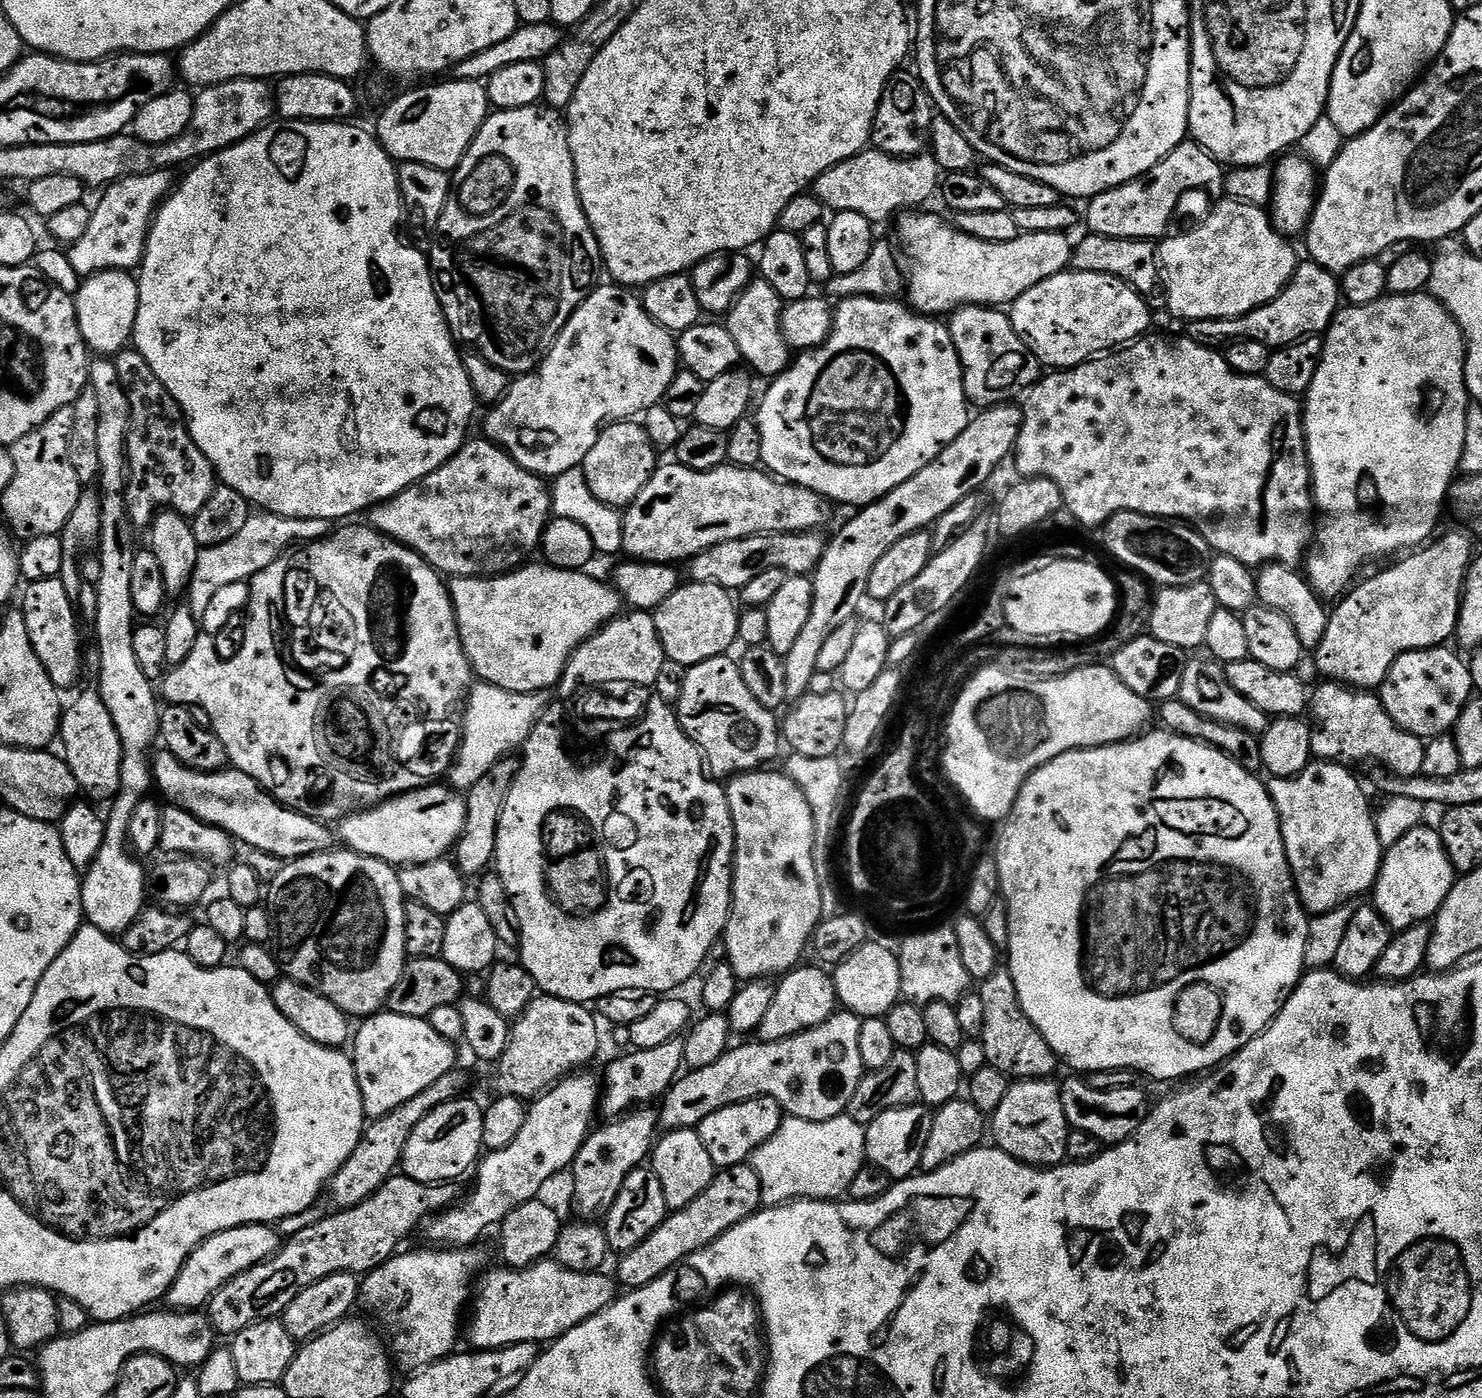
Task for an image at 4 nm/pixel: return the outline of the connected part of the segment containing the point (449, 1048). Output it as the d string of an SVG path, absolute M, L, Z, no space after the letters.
M381 1010L376 1015L367 1017L361 1024L364 1025L361 1028L357 1027L351 1037L350 1055L354 1074L358 1078L358 1090L362 1094L365 1117L377 1118L390 1114L391 1111L398 1109L398 1106L410 1101L410 1098L417 1097L422 1090L434 1085L438 1078L442 1078L448 1071L457 1067L457 1045L442 1038L442 1034L438 1034L438 1030L434 1030L434 1026L430 1026L427 1019L406 1018Z

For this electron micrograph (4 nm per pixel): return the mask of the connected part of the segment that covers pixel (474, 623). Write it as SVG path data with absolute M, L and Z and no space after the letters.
M539 563L502 576L461 576L451 581L460 641L473 673L485 684L511 692L555 689L572 651L621 615L620 593L611 583L603 584L584 570L571 572Z

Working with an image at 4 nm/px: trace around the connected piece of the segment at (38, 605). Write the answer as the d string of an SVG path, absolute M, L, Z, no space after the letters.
M59 578L54 580L33 580L24 592L22 611L26 618L26 630L30 630L30 642L34 642L34 654L38 654L38 662L46 666L46 674L56 683L57 688L67 690L80 676L80 667L84 664L84 656L80 653L80 628L76 625L74 601L67 597L66 589Z

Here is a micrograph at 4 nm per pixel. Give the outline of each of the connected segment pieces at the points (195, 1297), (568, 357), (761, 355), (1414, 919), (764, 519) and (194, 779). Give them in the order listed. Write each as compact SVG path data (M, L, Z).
M243 1224L230 1230L222 1230L208 1240L202 1241L186 1258L182 1270L178 1270L178 1278L168 1287L166 1304L177 1312L194 1312L203 1309L210 1297L219 1288L226 1286L238 1274L266 1262L279 1252L282 1237L271 1224Z
M608 282L605 288L593 287L591 294L574 310L574 314L568 319L566 326L553 342L552 349L544 355L544 359L531 372L517 375L509 383L508 391L501 396L500 401L491 405L489 412L492 413L484 420L483 435L491 440L493 444L510 453L514 458L514 462L518 462L518 466L530 470L536 476L545 478L555 478L566 474L566 470L574 470L583 465L586 454L590 454L590 450L594 450L594 442L598 442L600 433L608 425L631 421L643 414L647 408L653 408L663 401L666 386L670 386L670 382L676 377L678 371L678 340L673 333L667 332L662 326L658 326L658 322L654 322L654 318L650 318L650 314L646 314L639 295L631 296L628 292L631 291L627 287L617 286L612 282Z
M754 278L744 287L742 294L726 313L726 326L730 330L734 342L738 342L740 359L753 373L775 378L788 369L790 349L788 339L780 330L780 319L784 313L785 301L770 286L770 282Z
M1428 827L1410 830L1410 834L1386 849L1380 862L1380 873L1376 875L1370 900L1393 930L1403 930L1431 921L1446 902L1452 885L1458 879L1458 874L1452 869L1450 858L1442 846L1439 831L1435 827Z
M669 462L668 465L657 467L653 472L650 482L646 482L646 486L638 494L638 498L634 498L634 502L628 505L626 511L623 513L624 517L624 547L623 551L627 553L633 560L643 560L654 564L666 564L669 562L687 561L689 558L697 556L700 552L705 552L708 548L713 548L716 544L721 544L727 540L734 538L742 538L743 536L757 536L759 532L811 532L813 530L823 529L824 523L828 520L828 508L830 508L829 501L824 497L812 492L808 488L800 488L797 484L787 483L767 471L761 470L759 467L755 468L738 468L735 466L725 466L722 468L715 468L709 472L699 472L698 470L690 470L686 466Z
M161 751L159 755L152 760L152 778L155 787L160 787L161 794L168 799L167 803L194 814L204 824L213 824L227 832L233 841L285 862L296 860L299 856L333 851L334 832L328 829L331 827L327 823L280 804L245 772L231 766L219 772L199 772L174 758L174 754Z

